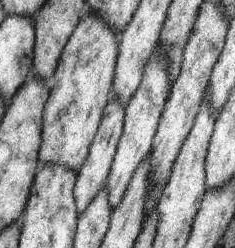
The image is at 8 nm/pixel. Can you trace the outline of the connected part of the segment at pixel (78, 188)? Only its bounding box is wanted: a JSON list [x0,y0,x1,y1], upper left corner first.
[72,97,123,218]

